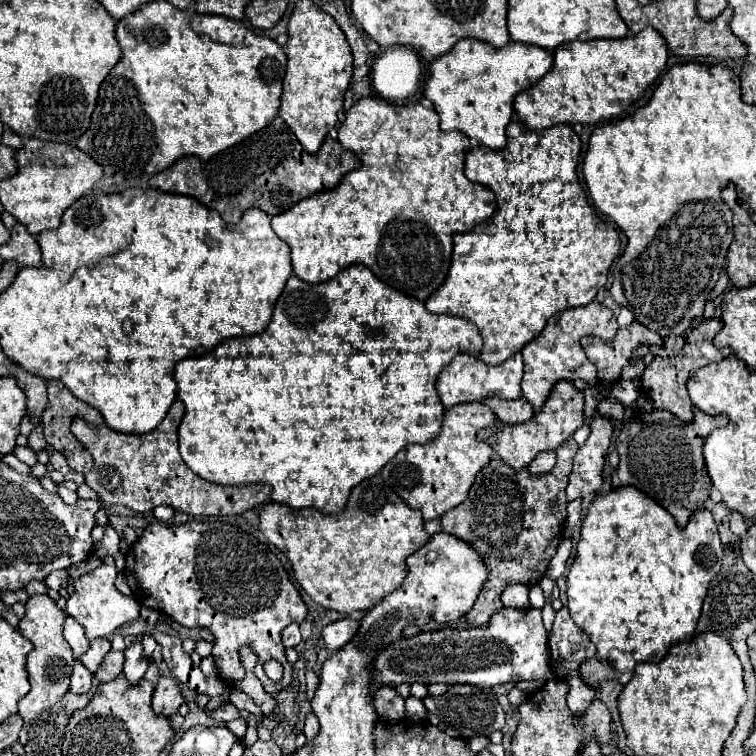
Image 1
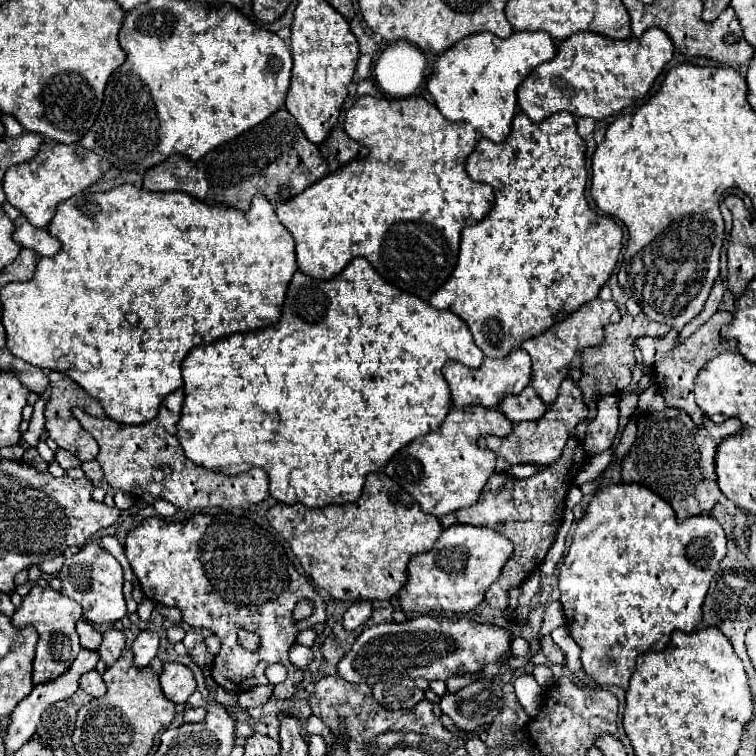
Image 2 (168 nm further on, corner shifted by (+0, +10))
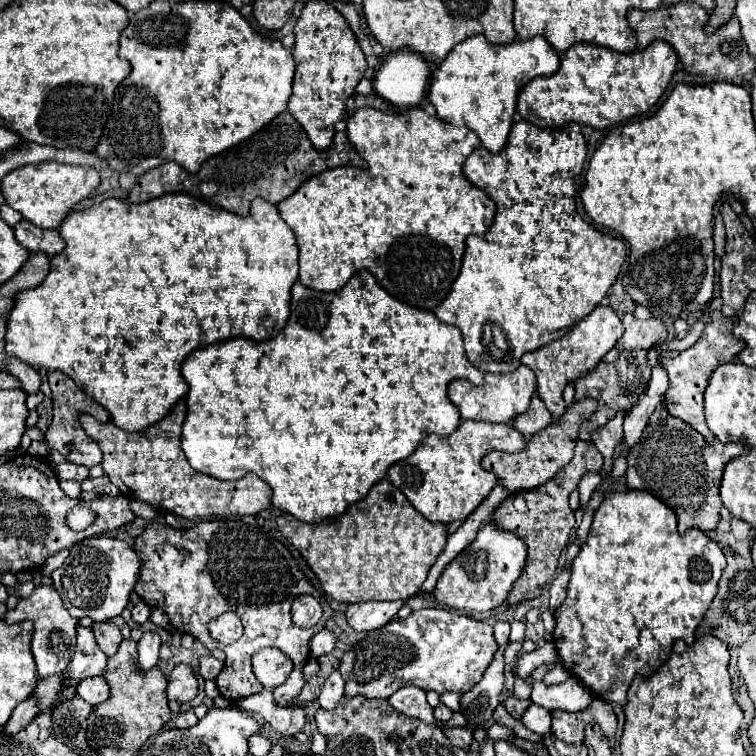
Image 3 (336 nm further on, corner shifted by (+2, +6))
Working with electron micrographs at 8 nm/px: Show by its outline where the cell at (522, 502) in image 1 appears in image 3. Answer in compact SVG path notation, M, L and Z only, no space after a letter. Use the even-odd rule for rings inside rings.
M578 440L576 450L574 450L574 458L570 460L570 464L562 472L558 472L552 478L552 482L546 482L538 490L526 490L522 494L508 496L504 500L504 504L496 510L494 524L498 524L498 528L502 528L502 530L514 532L528 546L526 568L508 596L510 604L520 604L520 602L538 598L542 594L544 584L548 584L554 578L560 552L566 548L566 542L570 538L570 530L574 526L574 512L568 506L568 496L570 496L570 492L574 492L578 488L584 474L600 472L602 466L604 466L604 458L596 450L596 446L592 442Z

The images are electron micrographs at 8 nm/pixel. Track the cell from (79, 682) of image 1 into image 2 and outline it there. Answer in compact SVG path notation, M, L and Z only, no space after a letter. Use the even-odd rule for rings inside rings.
M90 670L88 674L82 674L80 676L80 688L86 690L94 698L98 698L98 696L102 696L106 692L104 680L102 680L102 676L96 670Z

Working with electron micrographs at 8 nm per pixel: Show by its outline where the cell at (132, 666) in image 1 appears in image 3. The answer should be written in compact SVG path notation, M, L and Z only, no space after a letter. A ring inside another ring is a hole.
M144 632L144 636L138 640L138 660L142 670L150 670L156 666L160 654L160 636L156 632Z

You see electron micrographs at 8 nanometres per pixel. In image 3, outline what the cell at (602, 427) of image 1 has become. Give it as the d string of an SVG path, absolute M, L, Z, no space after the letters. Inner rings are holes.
M618 412L612 420L608 420L608 424L602 430L592 432L592 442L598 448L598 452L606 458L612 460L616 448L622 442L622 422L624 422L624 412Z

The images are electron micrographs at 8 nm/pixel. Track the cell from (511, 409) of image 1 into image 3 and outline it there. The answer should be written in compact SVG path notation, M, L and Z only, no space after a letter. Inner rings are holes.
M538 396L532 398L532 404L528 408L526 414L514 418L514 428L518 432L522 432L526 438L530 438L532 434L536 434L538 430L546 428L552 422L552 414L546 410L546 406L542 404L542 400Z

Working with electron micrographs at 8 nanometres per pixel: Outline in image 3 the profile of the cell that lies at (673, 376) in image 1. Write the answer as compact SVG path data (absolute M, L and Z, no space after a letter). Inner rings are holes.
M738 318L712 320L706 324L704 334L692 348L688 348L684 352L664 352L662 354L664 366L670 376L670 388L664 394L664 404L666 404L668 412L672 416L684 420L686 424L690 424L694 430L698 430L708 442L714 442L714 434L708 430L706 420L704 420L704 390L708 386L710 374L720 364L732 362L744 350L744 342L732 334L732 328L736 326L736 322L738 322Z

